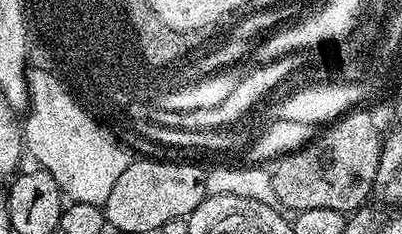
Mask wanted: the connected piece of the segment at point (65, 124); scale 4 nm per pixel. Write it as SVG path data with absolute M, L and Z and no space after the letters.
M44 72L27 74L27 99L27 124L25 120L22 129L29 156L39 163L36 165L42 171L53 177L68 201L103 205L121 174L107 174L107 168L91 168L91 156L85 152L85 144L89 146L87 130L91 128L87 126L88 118L64 95L59 83Z

